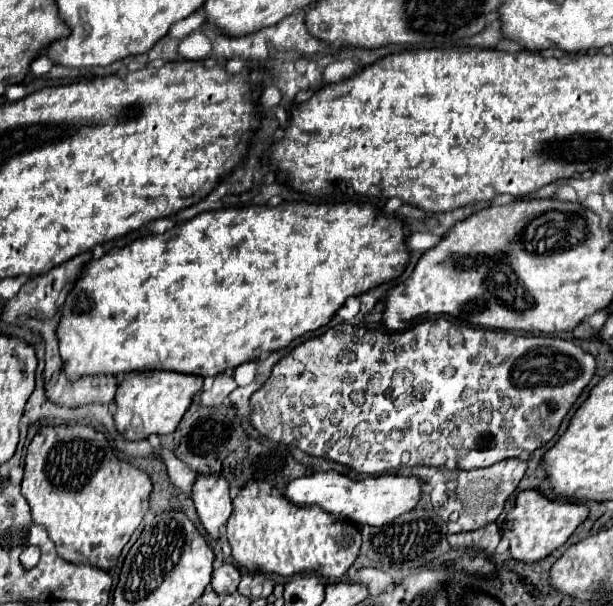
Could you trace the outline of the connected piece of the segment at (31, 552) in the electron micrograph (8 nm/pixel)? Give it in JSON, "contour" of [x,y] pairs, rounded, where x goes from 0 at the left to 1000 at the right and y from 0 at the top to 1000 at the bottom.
{"contour":[[[47,901],[39,904],[33,916],[33,927],[36,934],[42,939],[52,939],[60,932],[67,919],[65,906],[59,901]]]}

